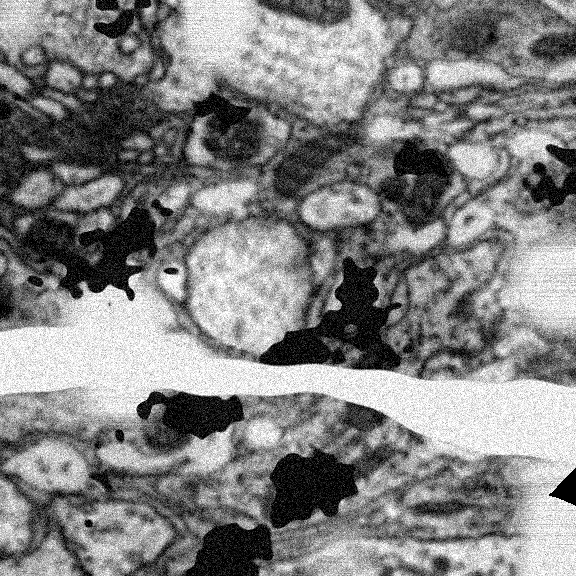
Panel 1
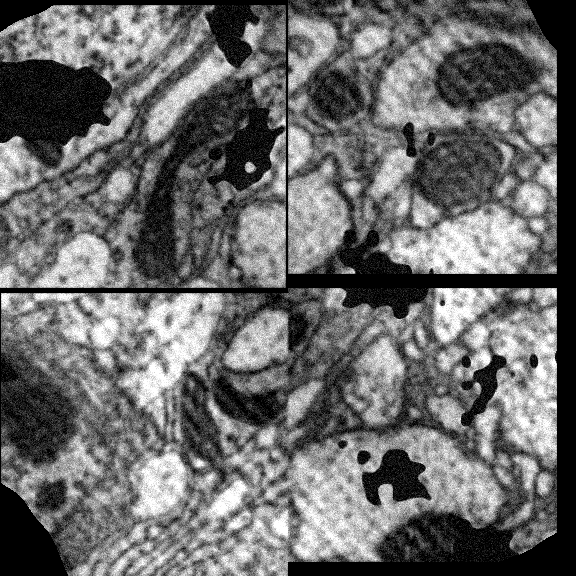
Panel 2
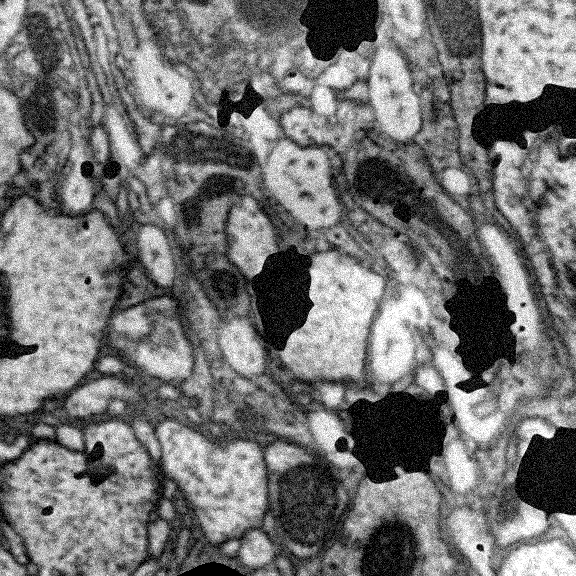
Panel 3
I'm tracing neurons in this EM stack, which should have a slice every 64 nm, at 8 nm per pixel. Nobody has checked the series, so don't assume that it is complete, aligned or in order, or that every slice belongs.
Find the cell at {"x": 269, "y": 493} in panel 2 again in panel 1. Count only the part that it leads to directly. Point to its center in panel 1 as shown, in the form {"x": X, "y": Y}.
{"x": 426, "y": 101}

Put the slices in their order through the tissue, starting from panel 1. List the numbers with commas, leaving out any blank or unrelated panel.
1, 3, 2

